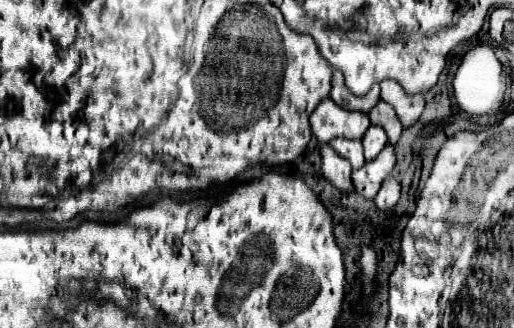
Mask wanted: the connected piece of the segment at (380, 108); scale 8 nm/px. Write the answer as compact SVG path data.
M380 101L368 115L370 115L372 125L380 125L386 131L388 141L392 145L396 145L398 139L400 139L400 135L402 135L402 123L398 121L398 115L394 113L392 105L386 103L386 101Z

